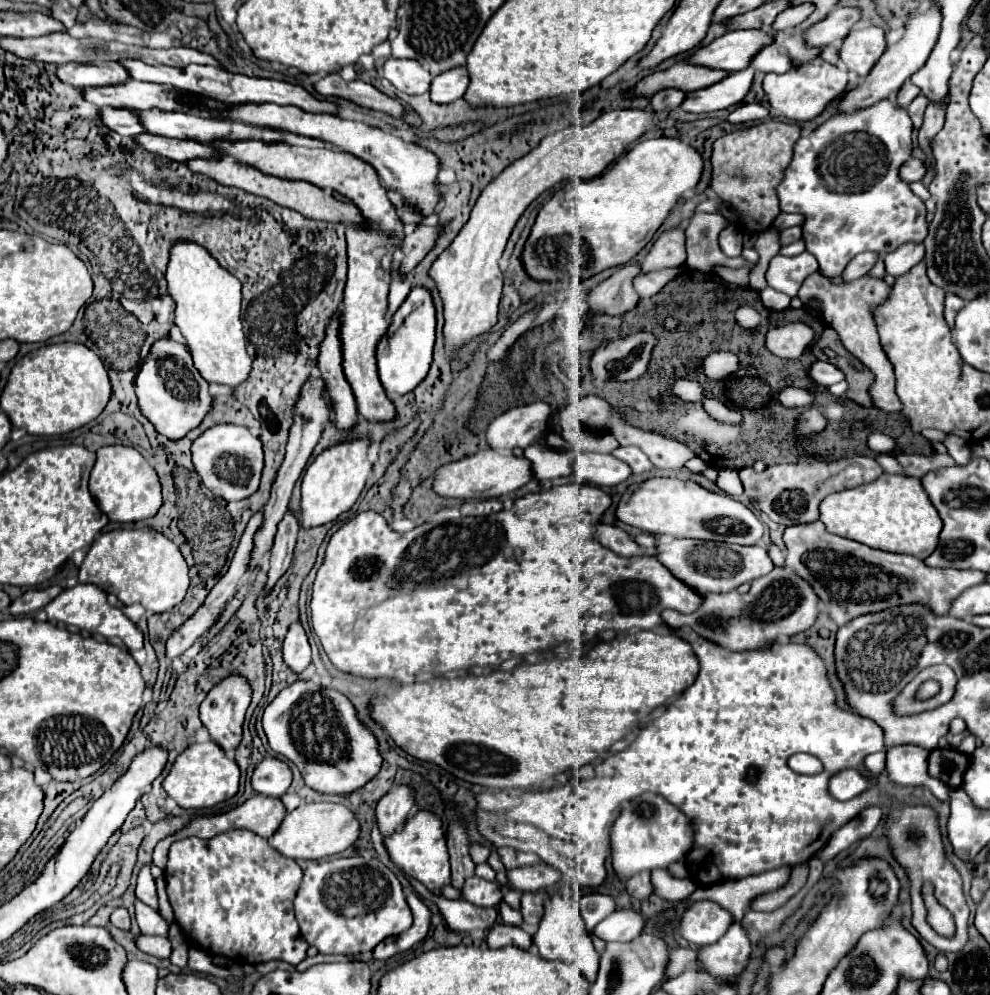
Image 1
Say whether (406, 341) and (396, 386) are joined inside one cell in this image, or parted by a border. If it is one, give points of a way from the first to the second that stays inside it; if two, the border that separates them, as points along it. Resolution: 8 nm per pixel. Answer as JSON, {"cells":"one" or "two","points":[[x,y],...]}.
{"cells":"one","points":[[400,363]]}

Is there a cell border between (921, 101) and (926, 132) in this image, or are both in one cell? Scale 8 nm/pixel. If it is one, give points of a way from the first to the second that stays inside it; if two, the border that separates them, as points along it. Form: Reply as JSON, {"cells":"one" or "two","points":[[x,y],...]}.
{"cells":"two","points":[[919,130],[922,127],[923,117],[929,102]]}

